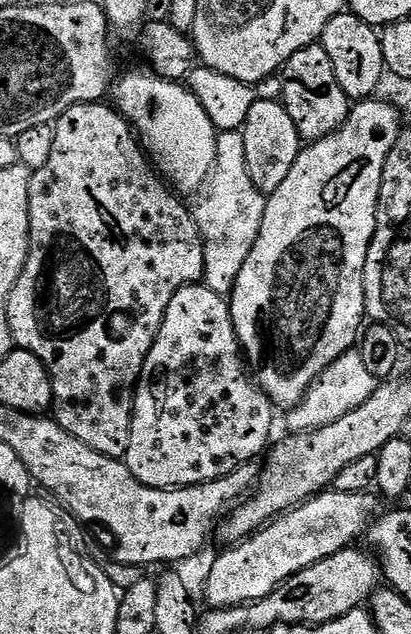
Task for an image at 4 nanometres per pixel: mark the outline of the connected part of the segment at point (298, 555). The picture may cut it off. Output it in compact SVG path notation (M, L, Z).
M327 490L270 521L241 544L225 549L226 552L213 562L206 578L207 605L241 607L262 600L300 570L353 545L355 539L369 529L372 517L377 515L377 499L379 497L372 492L354 495Z

